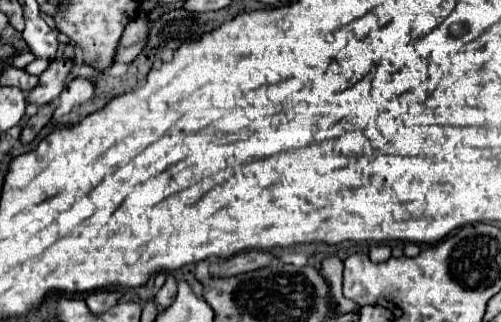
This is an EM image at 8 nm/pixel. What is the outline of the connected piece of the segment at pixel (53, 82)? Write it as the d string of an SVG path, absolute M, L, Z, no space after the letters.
M56 60L56 62L52 62L40 74L38 86L26 94L28 104L44 106L44 104L54 102L60 96L60 92L64 90L64 78L72 72L72 68L74 68L74 62L70 62L70 60Z

